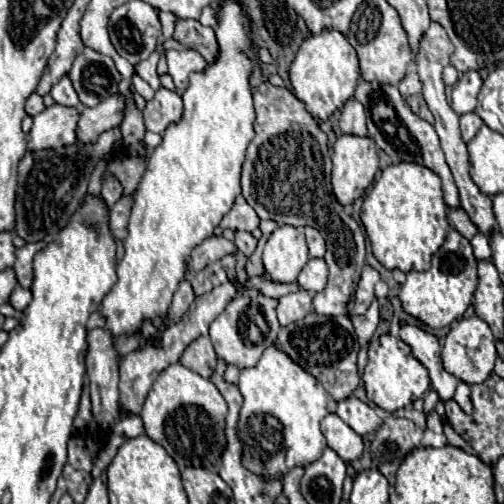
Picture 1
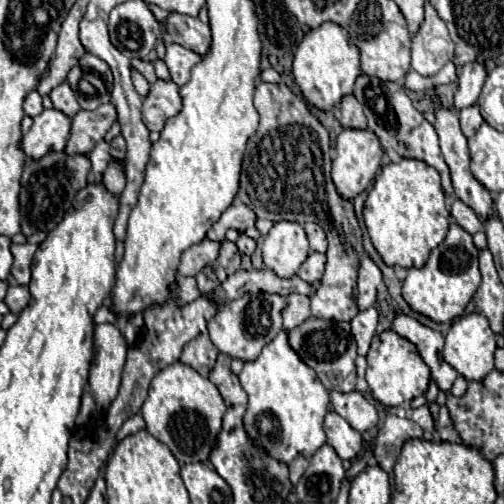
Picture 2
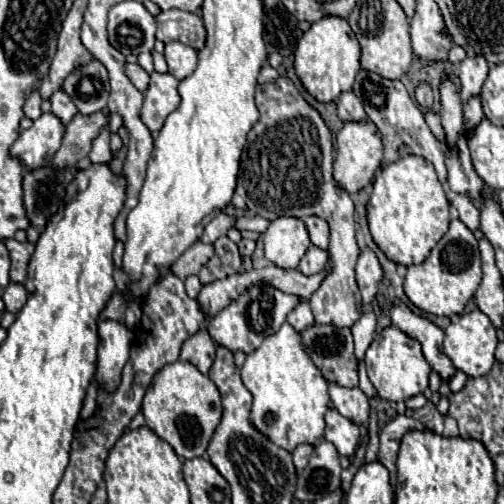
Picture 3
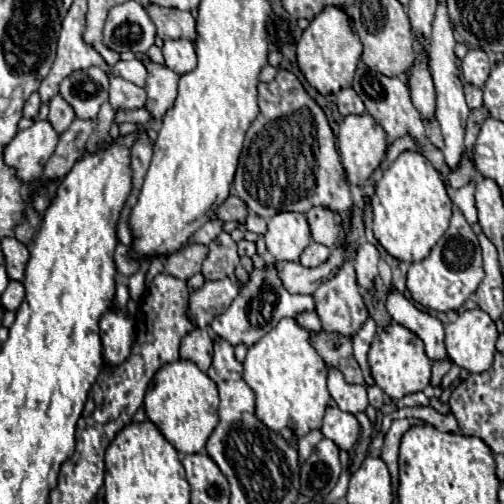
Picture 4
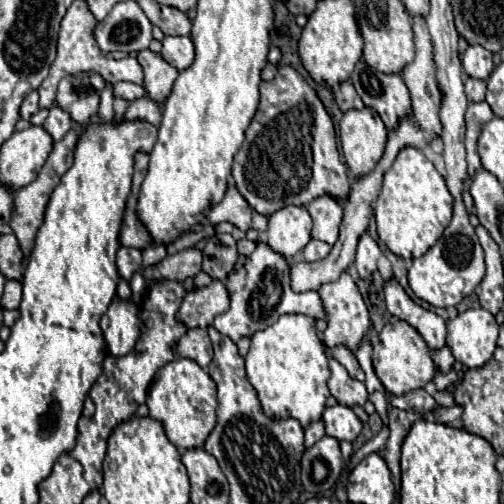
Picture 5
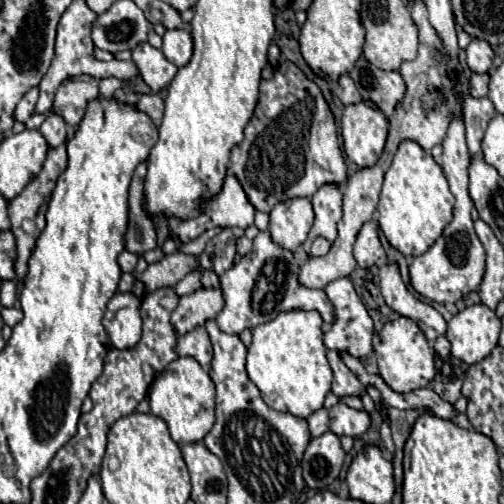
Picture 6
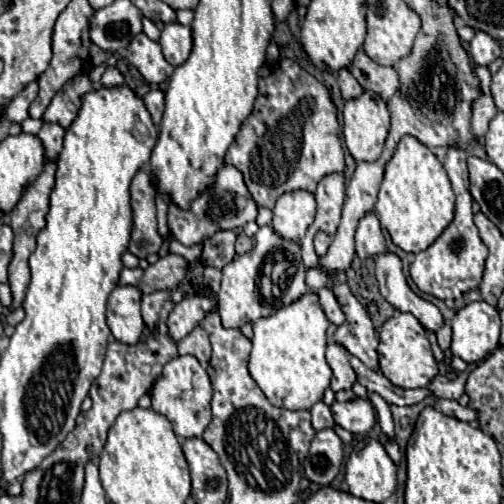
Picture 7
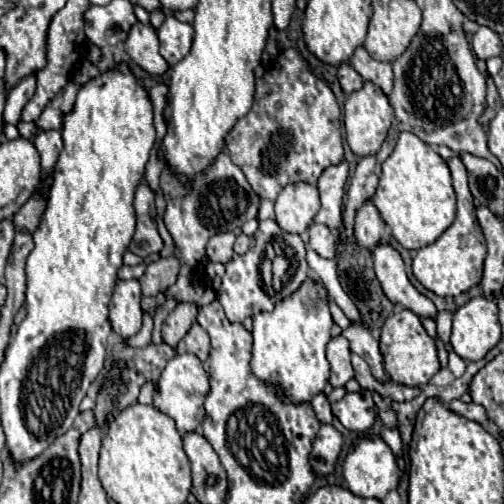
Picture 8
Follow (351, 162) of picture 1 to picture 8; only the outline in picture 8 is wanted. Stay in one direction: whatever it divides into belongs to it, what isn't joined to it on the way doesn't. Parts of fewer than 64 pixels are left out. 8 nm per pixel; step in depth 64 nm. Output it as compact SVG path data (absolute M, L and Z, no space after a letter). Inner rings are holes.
M364 82L360 90L354 90L346 104L344 104L344 128L346 128L346 140L352 152L362 158L368 154L376 154L388 134L390 122L392 122L394 110L388 102L388 96L374 84L374 82Z

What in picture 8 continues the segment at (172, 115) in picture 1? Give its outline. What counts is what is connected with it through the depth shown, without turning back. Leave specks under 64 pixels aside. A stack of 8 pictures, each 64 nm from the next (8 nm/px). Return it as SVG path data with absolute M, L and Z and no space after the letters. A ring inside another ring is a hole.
M136 20L136 24L130 28L124 44L126 44L126 52L128 52L130 60L136 62L138 66L142 66L148 74L160 76L168 70L166 60L158 52L160 42L156 40L156 30L152 26Z

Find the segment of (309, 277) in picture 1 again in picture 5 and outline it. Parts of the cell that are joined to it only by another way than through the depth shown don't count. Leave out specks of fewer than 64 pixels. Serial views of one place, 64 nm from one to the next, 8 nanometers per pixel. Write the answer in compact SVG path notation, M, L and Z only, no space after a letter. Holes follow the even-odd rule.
M310 240L308 246L304 248L304 260L314 262L314 260L322 260L324 256L328 256L330 252L330 244L322 242L322 240Z

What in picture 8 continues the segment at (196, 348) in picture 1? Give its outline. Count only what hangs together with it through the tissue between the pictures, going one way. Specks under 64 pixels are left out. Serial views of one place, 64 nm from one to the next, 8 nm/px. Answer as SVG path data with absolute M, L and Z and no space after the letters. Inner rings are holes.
M194 322L192 328L188 330L188 334L178 342L176 350L178 350L178 354L192 352L204 362L208 358L208 354L210 354L210 338L208 338L206 330L198 322Z

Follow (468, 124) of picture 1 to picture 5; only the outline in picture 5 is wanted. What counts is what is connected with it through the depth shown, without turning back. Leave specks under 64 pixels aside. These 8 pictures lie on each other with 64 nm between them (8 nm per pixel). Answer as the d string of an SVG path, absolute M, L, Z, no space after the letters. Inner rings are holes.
M466 78L464 80L464 90L468 100L472 102L482 102L486 96L486 80L478 80L478 78Z

